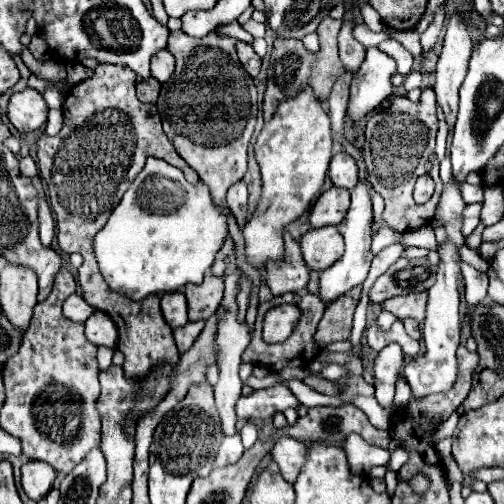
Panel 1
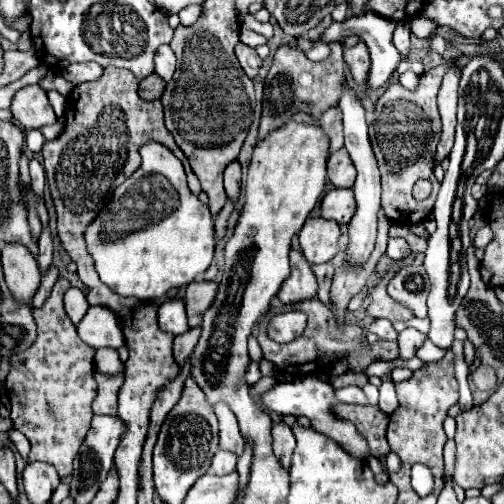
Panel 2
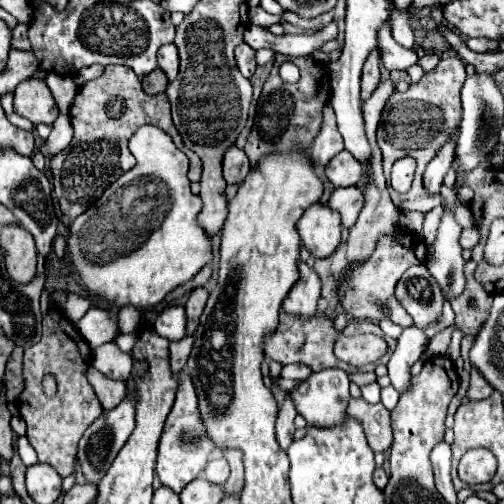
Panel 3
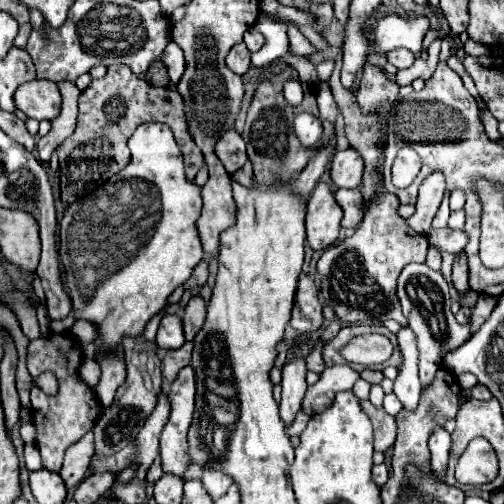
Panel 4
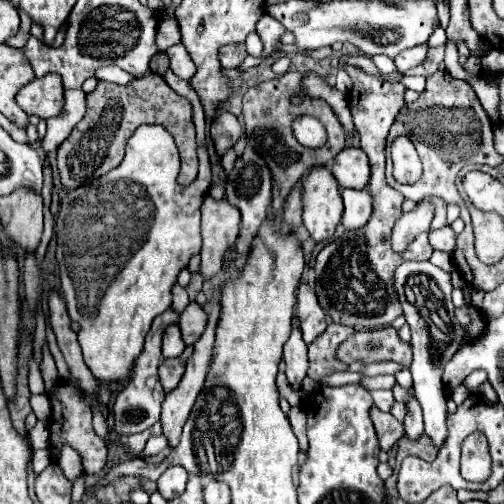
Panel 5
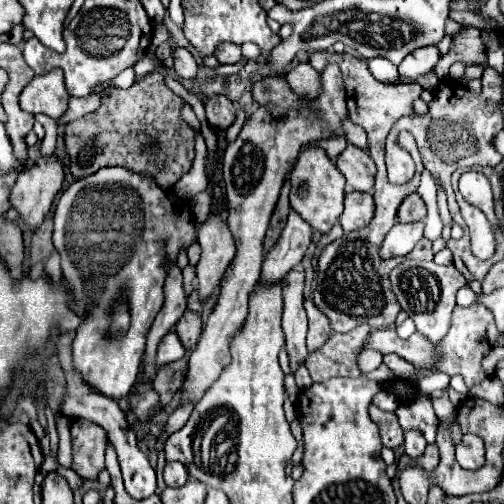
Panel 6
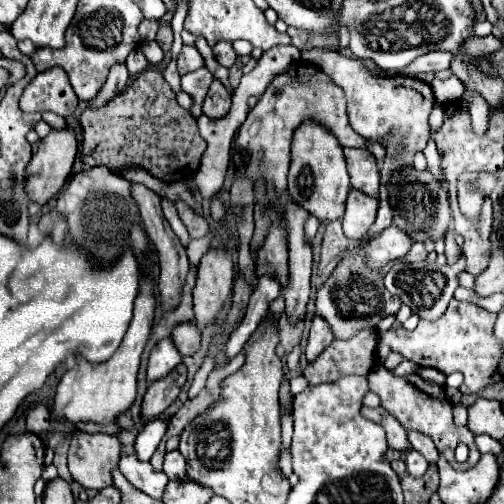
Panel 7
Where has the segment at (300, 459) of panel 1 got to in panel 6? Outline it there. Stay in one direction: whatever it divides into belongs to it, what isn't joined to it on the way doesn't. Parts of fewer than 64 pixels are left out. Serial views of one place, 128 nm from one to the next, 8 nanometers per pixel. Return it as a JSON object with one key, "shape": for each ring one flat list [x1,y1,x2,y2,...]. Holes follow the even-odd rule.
{"shape":[[294,268,286,274,284,284,284,318,282,318,282,330,286,336,286,352,290,360,290,370,296,372,300,364,304,364,308,350,306,350,306,330,308,330,308,318,304,312,304,272,300,268]]}

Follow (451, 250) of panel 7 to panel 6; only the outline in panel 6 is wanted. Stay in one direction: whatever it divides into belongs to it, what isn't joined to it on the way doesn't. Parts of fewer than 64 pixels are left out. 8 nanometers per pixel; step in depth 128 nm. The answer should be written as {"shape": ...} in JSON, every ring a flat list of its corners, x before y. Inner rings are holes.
{"shape":[[438,190,438,208,443,224,452,225,453,220,447,206,447,196,442,190]]}

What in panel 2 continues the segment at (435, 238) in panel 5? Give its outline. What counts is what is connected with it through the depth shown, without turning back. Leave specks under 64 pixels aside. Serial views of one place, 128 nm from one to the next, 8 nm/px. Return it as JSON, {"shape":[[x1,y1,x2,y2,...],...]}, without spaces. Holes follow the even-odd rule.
{"shape":[[486,224,484,228,480,228,480,230,478,230,478,234,476,234,476,238,474,238,474,246,476,246,476,248,486,248,486,246,490,244,492,236,494,236,494,234,492,234,490,226]]}

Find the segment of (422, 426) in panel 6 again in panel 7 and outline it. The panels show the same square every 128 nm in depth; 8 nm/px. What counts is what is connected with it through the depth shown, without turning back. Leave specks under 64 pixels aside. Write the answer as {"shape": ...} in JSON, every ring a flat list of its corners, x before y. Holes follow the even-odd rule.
{"shape":[[408,430,408,440,410,440,412,448,416,448,418,452,422,452,428,462,436,462,438,450,436,450,432,438,428,438,426,434,422,434,422,432,418,432,418,430]]}

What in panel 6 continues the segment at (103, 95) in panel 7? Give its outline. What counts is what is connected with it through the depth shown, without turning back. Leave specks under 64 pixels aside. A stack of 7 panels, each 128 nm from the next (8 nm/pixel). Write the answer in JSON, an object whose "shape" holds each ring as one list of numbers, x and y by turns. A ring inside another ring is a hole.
{"shape":[[94,94,94,96,84,96,84,98,76,98,76,96,70,96,68,100,68,110,58,118,58,126,64,126,64,124,70,124,90,112,94,112,98,106,100,106,100,94]]}

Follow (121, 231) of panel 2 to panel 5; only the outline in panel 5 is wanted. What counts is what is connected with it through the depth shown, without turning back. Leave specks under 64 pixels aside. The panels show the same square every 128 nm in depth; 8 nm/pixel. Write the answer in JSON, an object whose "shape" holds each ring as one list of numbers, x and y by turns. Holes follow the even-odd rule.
{"shape":[[142,124,134,136,128,140,126,146,126,156,122,160,122,164,118,168,114,168,112,172,84,184,84,188,76,188,72,192,68,192,64,196,64,200,60,202,60,212,56,218,56,238,58,238,58,248,56,248,56,260,60,266,60,280,62,280,62,290,64,290,64,298,66,298,66,306,68,306,68,314,72,322,80,322,82,330,78,332,78,342,84,354,84,362,90,368,90,372,102,382,102,384,110,384,110,382,118,382,122,378,126,378,130,374,132,368,132,360,140,354,140,348,144,346,144,336,150,330,152,320,166,312,172,304,172,286,176,284,176,278,180,274,180,270,184,270,190,262,190,258,194,254,200,252,200,206,202,200,212,184,212,172,210,172,210,160,208,160,208,152,206,148,202,148,200,152,200,174,196,178,194,184,190,186,180,186,178,184,178,172,180,172,180,156,178,156,178,148,174,144,174,138,170,136,170,132,158,124]]}

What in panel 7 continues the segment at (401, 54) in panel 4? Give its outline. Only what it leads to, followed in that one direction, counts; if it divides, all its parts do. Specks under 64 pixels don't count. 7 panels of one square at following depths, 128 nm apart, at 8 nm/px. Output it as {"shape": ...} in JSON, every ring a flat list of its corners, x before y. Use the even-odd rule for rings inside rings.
{"shape":[[428,52,428,54,418,56,400,74,416,78,420,72,442,72,442,70,450,68,450,60,452,60,450,52]]}

